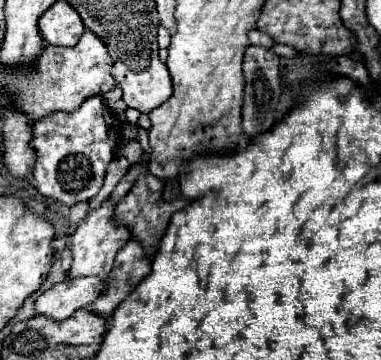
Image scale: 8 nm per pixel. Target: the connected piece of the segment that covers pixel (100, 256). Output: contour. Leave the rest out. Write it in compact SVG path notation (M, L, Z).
M103 203L97 211L89 213L79 227L75 229L73 237L71 237L71 253L73 253L73 263L71 269L67 273L69 279L79 279L79 277L109 277L109 271L113 267L113 259L117 255L117 251L131 239L129 231L123 225L113 225L111 223L111 215L113 215L113 205L111 203Z

